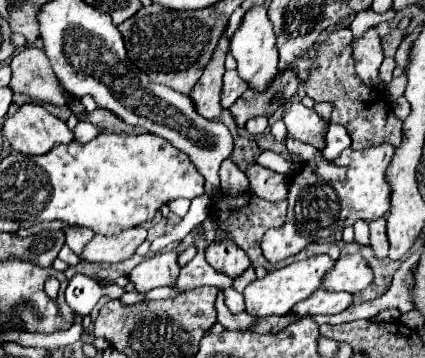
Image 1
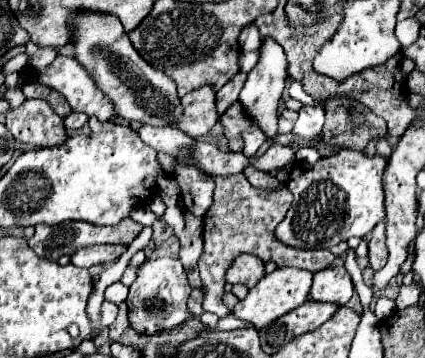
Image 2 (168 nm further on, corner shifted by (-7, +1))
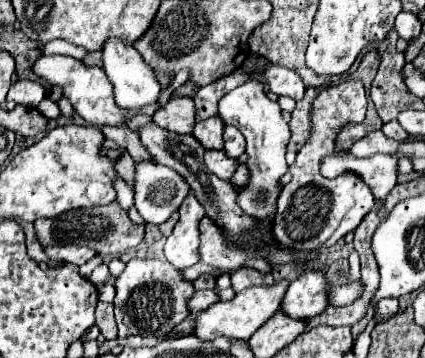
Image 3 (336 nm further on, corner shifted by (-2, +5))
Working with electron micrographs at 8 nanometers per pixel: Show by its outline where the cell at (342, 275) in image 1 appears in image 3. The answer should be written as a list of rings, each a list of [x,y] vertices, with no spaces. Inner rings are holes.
[[[306,270],[286,290],[286,296],[282,300],[282,312],[302,320],[314,318],[318,312],[330,306],[330,288],[332,284],[322,270]]]

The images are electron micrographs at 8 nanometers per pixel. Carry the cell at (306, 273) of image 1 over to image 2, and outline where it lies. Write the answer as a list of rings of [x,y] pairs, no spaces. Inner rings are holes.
[[[277,268],[275,272],[267,274],[257,286],[253,286],[247,292],[247,298],[235,304],[231,314],[235,318],[243,320],[243,322],[253,324],[253,328],[261,330],[263,326],[271,324],[273,320],[281,318],[283,314],[287,314],[293,308],[297,308],[299,304],[303,304],[307,300],[307,296],[309,296],[311,280],[313,280],[313,272],[309,272],[309,270],[301,270],[301,268]]]

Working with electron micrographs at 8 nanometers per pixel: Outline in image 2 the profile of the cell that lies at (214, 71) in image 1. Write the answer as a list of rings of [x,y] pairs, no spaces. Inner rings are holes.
[[[209,86],[183,96],[181,106],[183,106],[183,116],[175,120],[175,124],[171,126],[179,128],[191,138],[199,138],[207,134],[219,120],[215,112],[215,90],[211,90]]]

